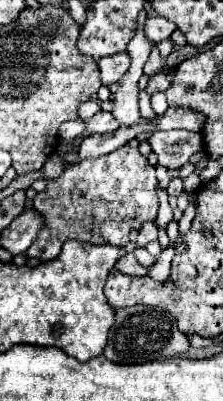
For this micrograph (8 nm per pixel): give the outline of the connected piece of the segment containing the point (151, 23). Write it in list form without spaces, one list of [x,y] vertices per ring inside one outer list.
[[[153,16],[153,18],[149,18],[145,22],[145,34],[147,34],[147,38],[151,42],[161,42],[161,40],[169,38],[175,28],[177,26],[173,22],[169,22],[169,20],[161,18],[161,16]]]

